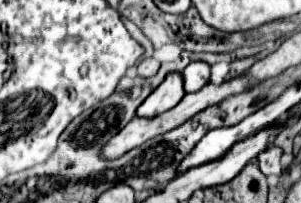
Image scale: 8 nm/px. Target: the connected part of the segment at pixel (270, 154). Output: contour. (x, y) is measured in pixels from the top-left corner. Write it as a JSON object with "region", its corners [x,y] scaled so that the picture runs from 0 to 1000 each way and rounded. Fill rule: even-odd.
{"region":[[[897,719],[897,729],[884,729],[877,749],[857,759],[864,837],[890,867],[890,887],[917,897],[930,877],[930,857],[937,857],[930,778],[937,778],[937,729],[924,729],[924,719]]]}

